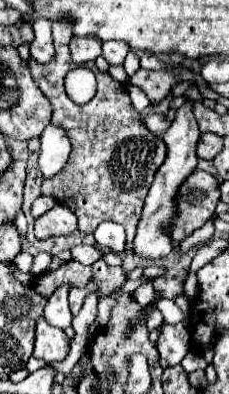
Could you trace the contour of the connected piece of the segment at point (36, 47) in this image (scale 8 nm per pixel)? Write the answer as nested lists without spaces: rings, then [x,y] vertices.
[[[39,19],[33,25],[35,41],[31,43],[31,57],[39,63],[49,63],[55,57],[53,43],[51,43],[51,21]]]

